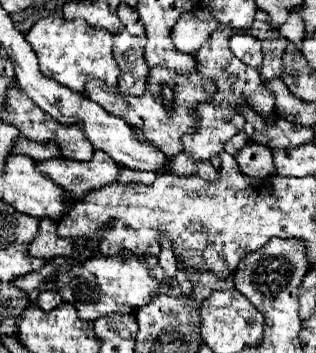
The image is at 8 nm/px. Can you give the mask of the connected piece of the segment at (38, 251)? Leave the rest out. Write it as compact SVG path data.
M42 218L38 236L30 244L30 254L36 258L56 258L56 256L72 256L74 252L74 242L56 236L56 226L54 220Z

